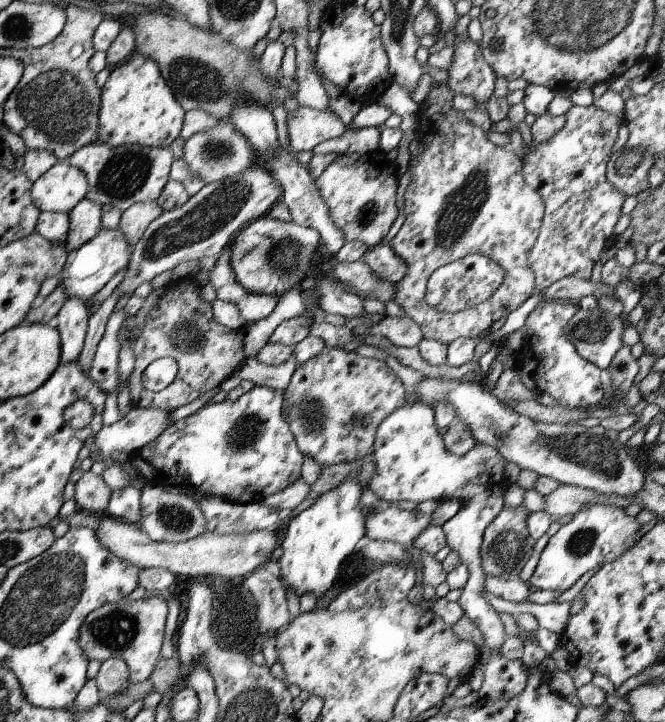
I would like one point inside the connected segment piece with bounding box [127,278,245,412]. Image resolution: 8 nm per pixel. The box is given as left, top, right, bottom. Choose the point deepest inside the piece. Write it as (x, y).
(181, 326)

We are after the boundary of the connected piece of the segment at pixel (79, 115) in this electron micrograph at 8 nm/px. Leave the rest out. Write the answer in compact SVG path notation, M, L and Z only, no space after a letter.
M67 6L65 10L67 22L63 30L41 48L25 50L23 58L23 76L19 78L15 90L7 96L3 102L3 126L9 128L11 134L17 134L23 140L25 152L27 150L47 150L57 158L57 164L73 156L79 148L87 144L95 144L97 130L99 130L99 104L101 104L101 88L95 82L95 74L89 70L89 60L93 58L93 30L105 16L101 16L97 10L83 10L79 6Z

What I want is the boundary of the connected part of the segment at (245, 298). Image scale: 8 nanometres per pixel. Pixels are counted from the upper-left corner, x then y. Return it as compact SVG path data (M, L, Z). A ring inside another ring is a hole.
M223 248L221 256L215 260L215 268L209 272L209 284L215 290L215 296L223 302L231 302L235 304L239 316L247 322L253 324L257 320L263 320L271 314L271 310L275 308L275 304L279 302L279 296L253 296L249 292L245 292L233 272L231 272L231 250Z

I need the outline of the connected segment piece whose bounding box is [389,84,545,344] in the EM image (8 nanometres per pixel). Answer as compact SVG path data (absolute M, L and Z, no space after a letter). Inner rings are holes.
M431 84L431 90L427 98L423 100L423 106L417 110L417 140L423 144L423 152L413 158L409 172L411 182L405 188L405 222L397 230L397 234L391 238L391 250L405 262L407 266L407 278L401 278L395 284L393 302L403 308L405 316L411 318L421 328L423 338L439 340L443 344L451 344L457 338L469 338L477 340L481 332L489 330L493 322L507 318L513 310L517 310L533 292L535 292L535 274L529 266L529 252L539 236L541 220L545 214L543 200L539 194L529 188L523 180L521 172L521 160L509 150L499 148L487 140L487 132L473 126L469 120L463 118L463 112L453 110L453 92L447 84ZM467 254L481 254L489 258L497 268L505 270L503 282L497 286L497 290L489 296L489 300L483 300L481 304L461 310L455 314L437 312L425 302L427 292L427 278L441 266L449 266L455 260L465 258Z

